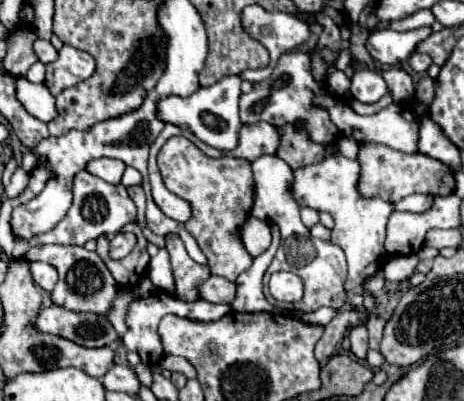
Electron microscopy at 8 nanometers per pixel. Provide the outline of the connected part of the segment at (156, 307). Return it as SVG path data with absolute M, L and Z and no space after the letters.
M153 292L149 298L137 298L133 300L129 314L127 314L127 332L123 336L123 344L127 350L133 350L139 354L141 362L147 366L157 366L163 358L163 346L161 346L161 338L157 334L157 326L161 322L161 318L165 314L175 314L181 318L189 318L189 320L199 320L199 322L213 322L223 318L231 308L227 304L209 304L205 300L197 300L197 302L183 302L167 292Z

